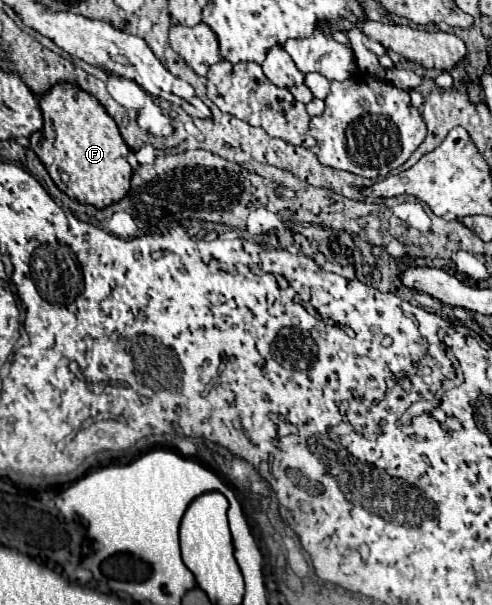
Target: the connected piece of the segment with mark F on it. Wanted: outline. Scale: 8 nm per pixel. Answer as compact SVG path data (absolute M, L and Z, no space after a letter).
M56 84L50 92L46 92L40 98L40 110L44 118L44 128L30 136L30 144L40 162L44 164L44 168L48 170L54 184L70 198L82 204L92 204L94 208L106 208L122 200L130 190L132 178L132 168L126 160L130 150L122 140L116 122L108 116L104 106L92 94L80 90L76 84Z

